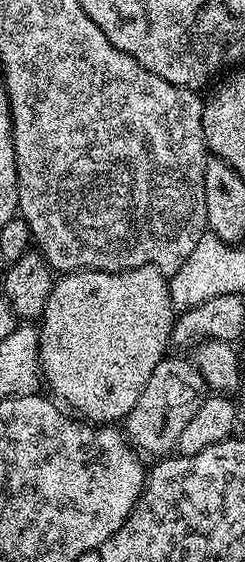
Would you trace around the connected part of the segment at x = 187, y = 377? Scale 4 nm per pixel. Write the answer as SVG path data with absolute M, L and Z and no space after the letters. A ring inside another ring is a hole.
M171 356L154 366L154 374L150 374L146 386L142 386L138 402L134 402L130 414L122 424L129 444L145 457L164 458L175 449L182 429L190 423L194 414L198 414L198 406L202 406L206 395L204 379L195 363L191 359L179 360L178 357Z

